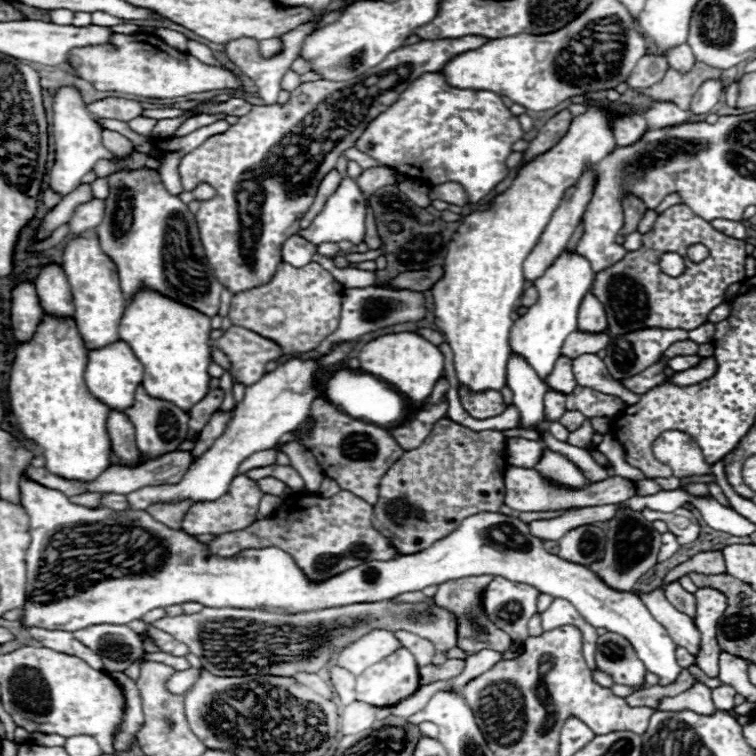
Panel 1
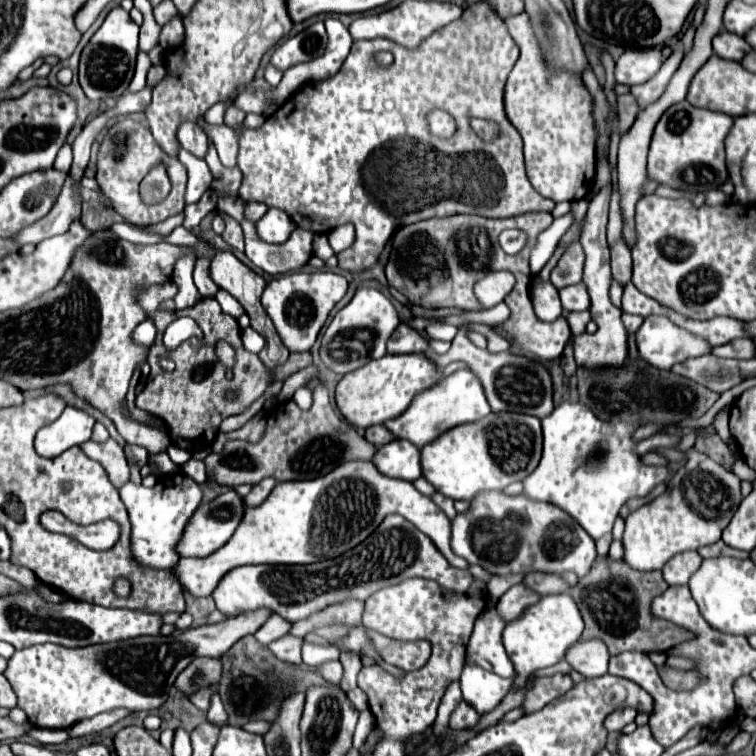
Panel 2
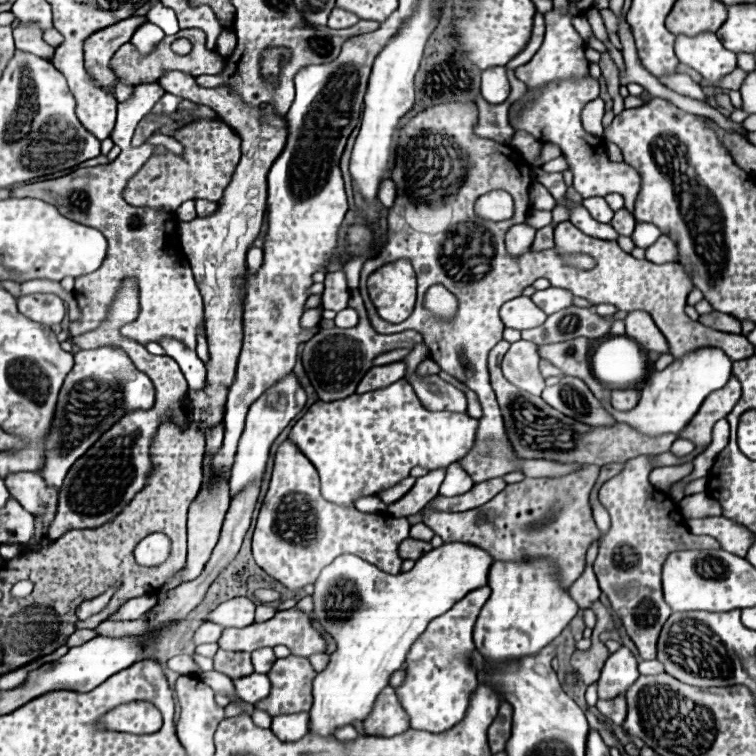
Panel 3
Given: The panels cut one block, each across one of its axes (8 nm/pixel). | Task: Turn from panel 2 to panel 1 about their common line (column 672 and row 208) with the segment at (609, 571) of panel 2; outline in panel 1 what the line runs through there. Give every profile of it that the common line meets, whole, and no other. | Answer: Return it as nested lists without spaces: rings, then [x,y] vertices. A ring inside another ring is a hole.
[[[634,196],[624,198],[624,228],[620,230],[620,234],[618,234],[618,238],[616,238],[618,244],[622,244],[628,234],[636,232],[638,222],[640,222],[640,218],[644,216],[644,212],[646,212],[646,206],[644,206],[642,200],[638,200],[638,198],[634,198]]]

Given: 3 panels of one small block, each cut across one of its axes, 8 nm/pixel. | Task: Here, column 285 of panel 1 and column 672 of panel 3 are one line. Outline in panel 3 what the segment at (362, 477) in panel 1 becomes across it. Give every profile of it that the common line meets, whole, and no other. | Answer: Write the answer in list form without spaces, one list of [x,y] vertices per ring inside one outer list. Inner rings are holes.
[[[500,340],[488,356],[488,368],[490,368],[490,378],[492,378],[492,388],[496,392],[502,416],[504,416],[504,426],[506,434],[516,448],[518,456],[522,458],[546,458],[554,462],[578,462],[578,464],[612,464],[612,462],[626,462],[630,458],[642,456],[642,454],[664,454],[670,450],[672,442],[676,440],[674,434],[666,434],[660,438],[644,438],[638,434],[634,428],[618,422],[610,428],[594,428],[586,426],[582,422],[574,422],[572,418],[566,418],[554,408],[548,408],[540,398],[534,398],[530,394],[520,392],[516,386],[512,386],[500,370],[500,360],[510,348],[510,342]],[[544,412],[550,412],[548,416]],[[550,418],[550,420],[548,420]]]

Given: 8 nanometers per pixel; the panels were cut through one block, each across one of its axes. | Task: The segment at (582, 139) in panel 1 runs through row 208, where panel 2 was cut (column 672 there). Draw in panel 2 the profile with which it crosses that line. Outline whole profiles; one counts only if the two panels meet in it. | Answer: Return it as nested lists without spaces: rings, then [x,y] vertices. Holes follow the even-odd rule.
[[[696,450],[690,452],[686,464],[682,468],[678,468],[678,472],[674,472],[668,490],[654,498],[652,502],[644,504],[642,508],[638,508],[638,512],[632,512],[626,518],[626,530],[624,530],[624,560],[636,568],[636,570],[660,570],[666,560],[670,560],[674,554],[678,552],[686,552],[686,550],[698,550],[700,546],[706,544],[714,544],[720,540],[722,530],[728,526],[728,522],[732,520],[734,512],[738,510],[742,502],[742,494],[740,494],[740,478],[726,470],[724,466],[720,466],[718,462],[714,462],[712,458],[708,458],[706,454],[700,454]]]

